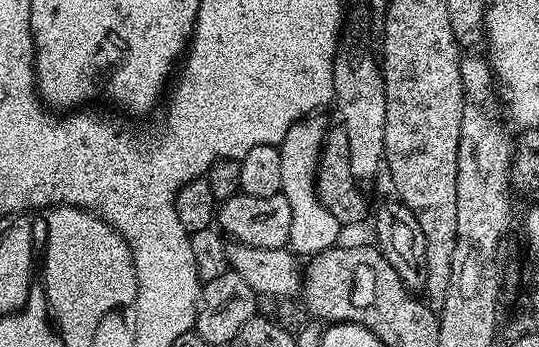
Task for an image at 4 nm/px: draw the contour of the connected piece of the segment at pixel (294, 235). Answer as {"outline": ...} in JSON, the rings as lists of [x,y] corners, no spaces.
{"outline":[[[313,115],[296,121],[290,127],[290,131],[286,131],[278,146],[282,155],[280,193],[286,199],[286,203],[290,203],[290,239],[287,248],[300,259],[307,259],[327,249],[334,249],[341,240],[340,221],[334,219],[334,215],[330,215],[330,211],[320,202],[320,196],[316,194],[316,169],[320,165],[324,138],[328,136],[330,128],[329,122],[324,122],[322,118],[323,116]]]}

